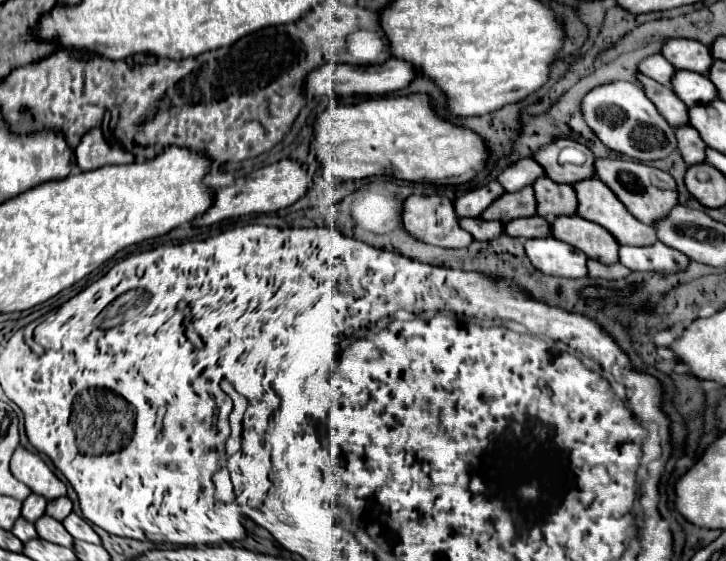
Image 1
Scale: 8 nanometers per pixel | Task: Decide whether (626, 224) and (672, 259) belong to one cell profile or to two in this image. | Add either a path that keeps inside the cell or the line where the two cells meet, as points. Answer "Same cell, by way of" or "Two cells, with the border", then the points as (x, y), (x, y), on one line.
Two cells, with the border (621, 245), (646, 247), (651, 246), (653, 243), (659, 241)

